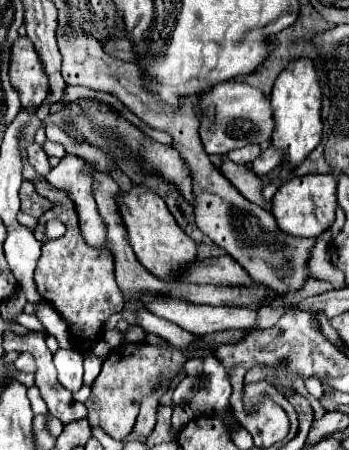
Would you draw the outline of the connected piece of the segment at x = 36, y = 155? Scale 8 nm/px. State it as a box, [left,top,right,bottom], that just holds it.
[25,143,51,175]

